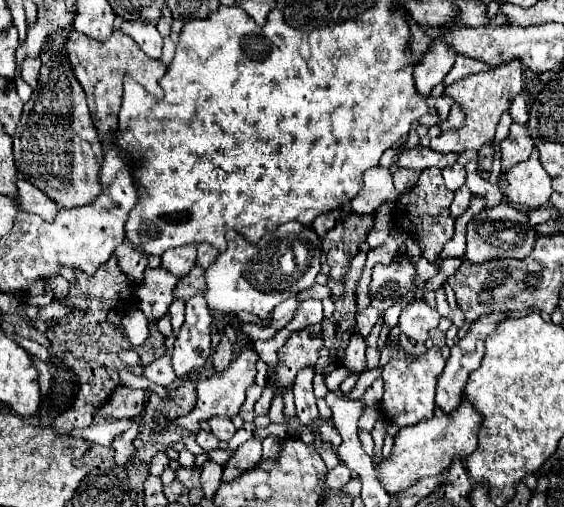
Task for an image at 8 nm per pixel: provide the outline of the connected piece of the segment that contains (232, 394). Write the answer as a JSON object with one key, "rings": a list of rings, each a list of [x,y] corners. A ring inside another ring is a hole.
{"rings":[[[241,348],[235,354],[235,358],[231,360],[231,364],[229,364],[229,368],[225,372],[219,372],[219,374],[213,374],[209,378],[199,380],[197,382],[195,408],[189,414],[177,418],[173,424],[197,434],[199,432],[199,422],[203,422],[203,420],[209,420],[213,416],[237,416],[241,404],[245,402],[245,390],[251,384],[255,384],[255,374],[257,374],[255,372],[255,364],[257,364],[257,360],[259,360],[259,356],[255,354],[255,350],[243,350]]]}

